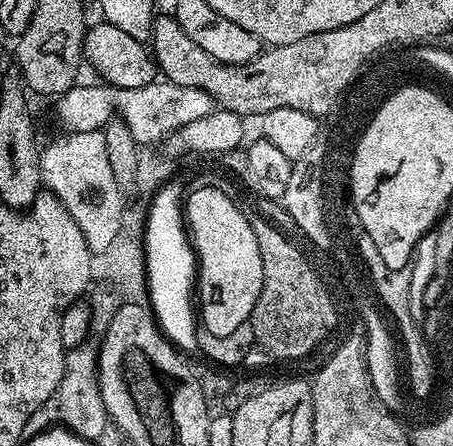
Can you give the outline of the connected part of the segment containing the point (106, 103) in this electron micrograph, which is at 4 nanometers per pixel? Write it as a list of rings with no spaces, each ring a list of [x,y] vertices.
[[[157,80],[142,88],[99,85],[77,84],[55,99],[56,118],[65,126],[63,128],[65,131],[104,130],[109,122],[117,118],[124,122],[137,143],[160,142],[167,134],[175,135],[184,125],[203,118],[214,109],[212,97],[206,91],[167,80]]]

